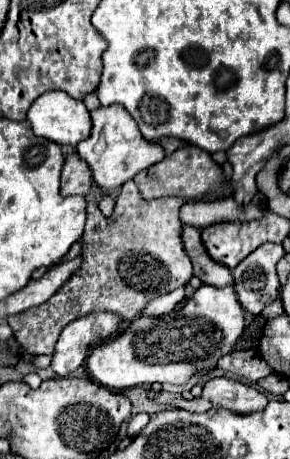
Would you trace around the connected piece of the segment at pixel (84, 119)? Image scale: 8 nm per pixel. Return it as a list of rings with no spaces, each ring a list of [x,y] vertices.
[[[57,90],[41,94],[31,104],[27,122],[35,136],[49,138],[57,144],[75,146],[91,134],[91,118],[85,104]]]

